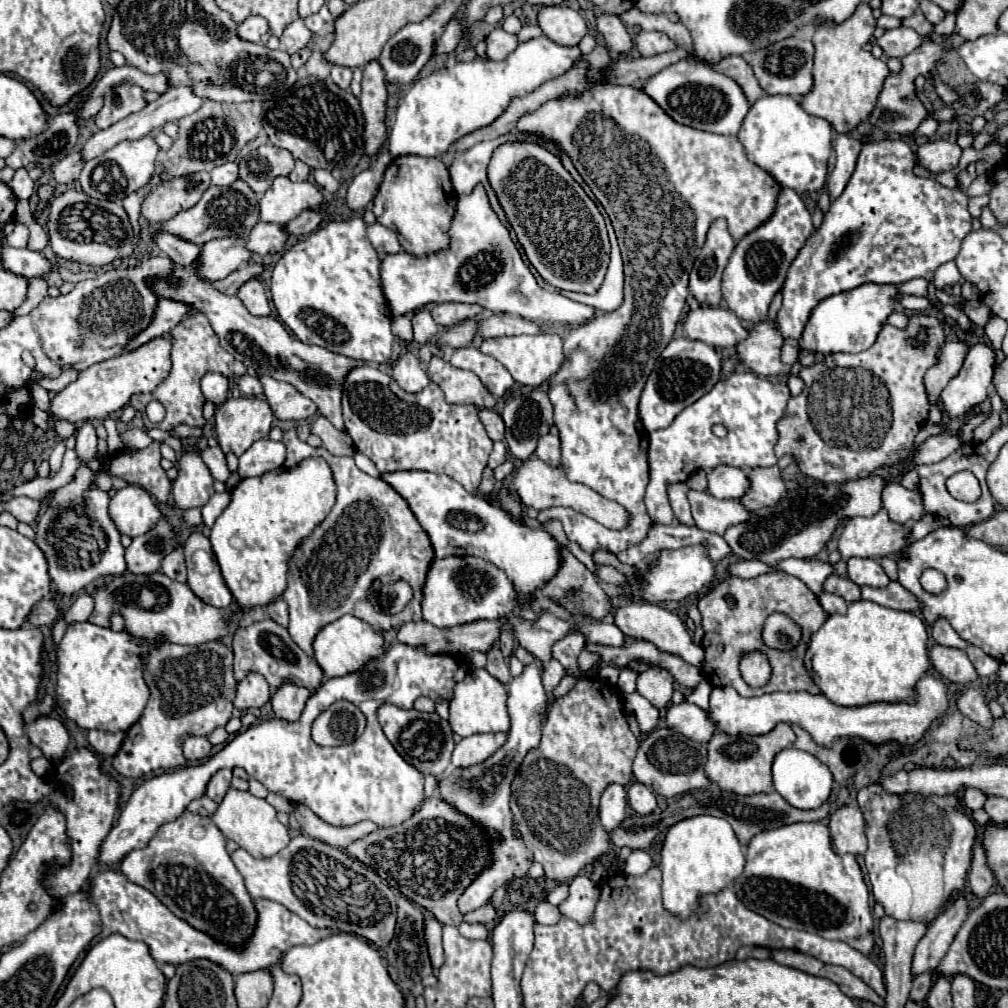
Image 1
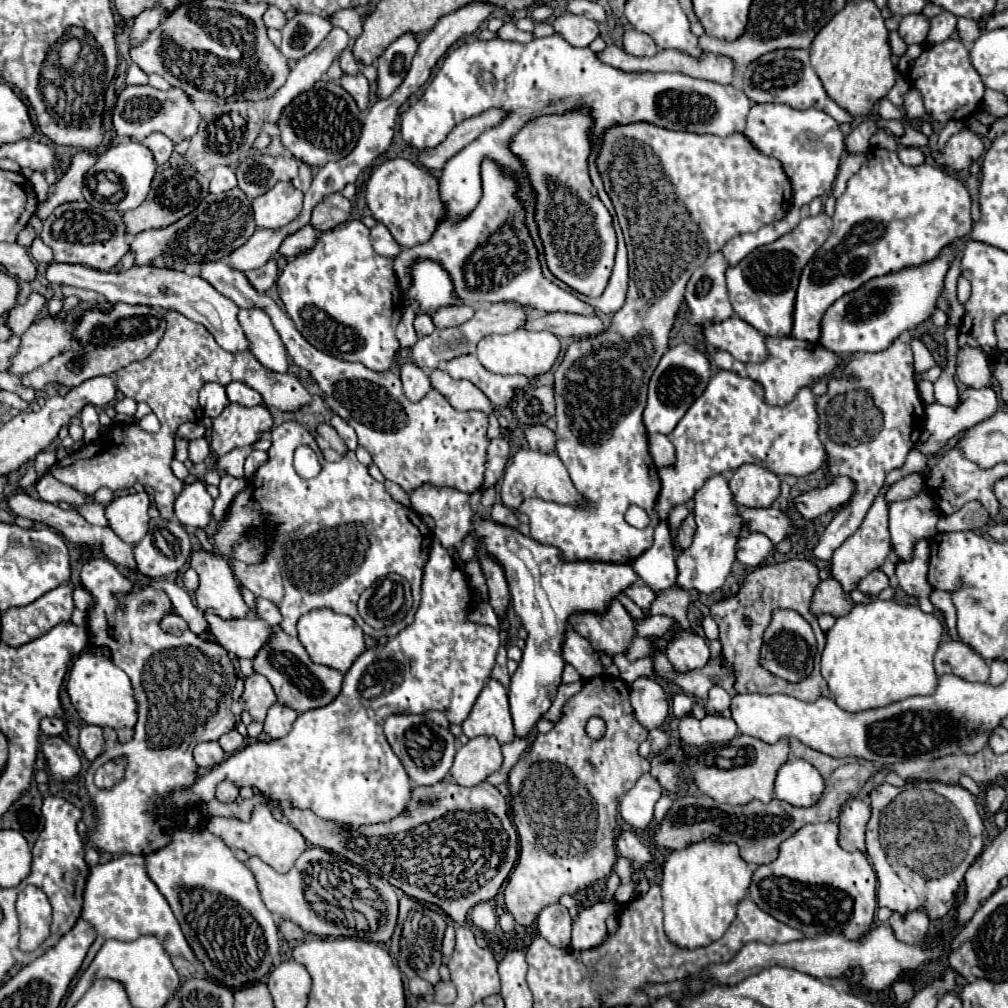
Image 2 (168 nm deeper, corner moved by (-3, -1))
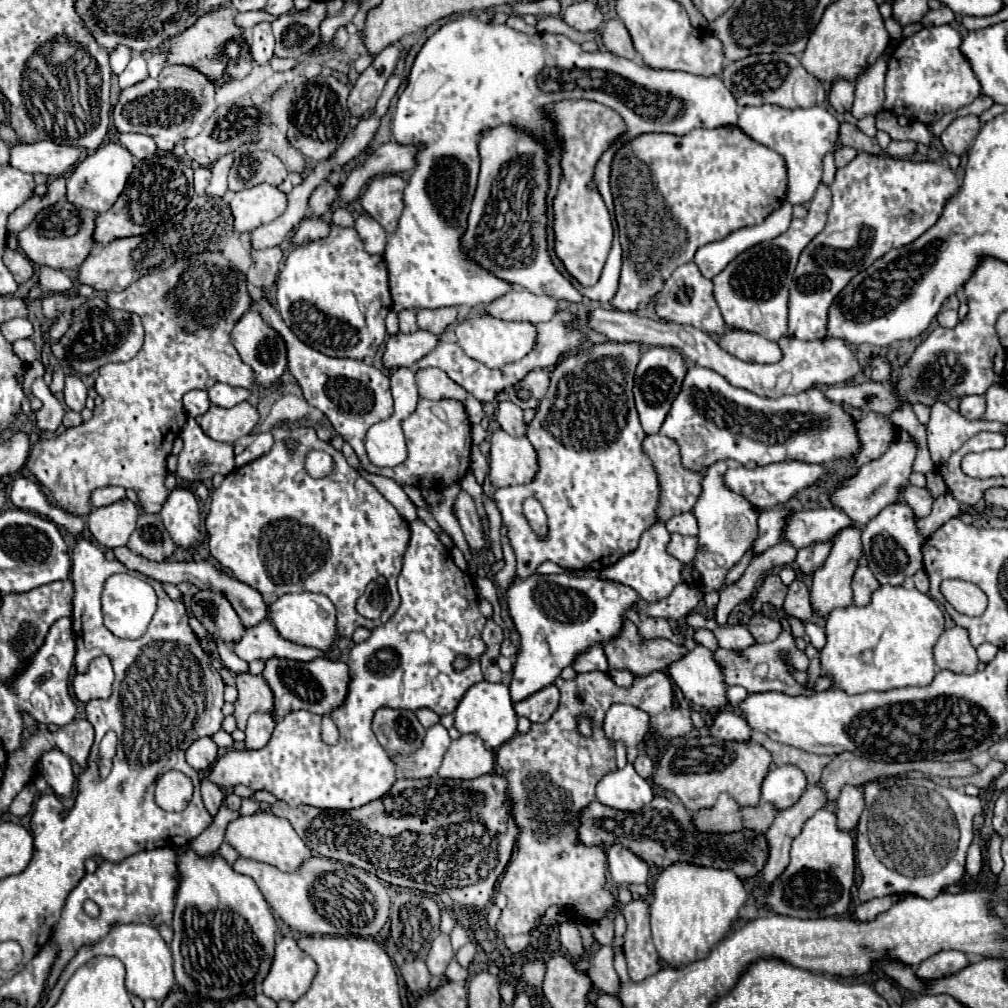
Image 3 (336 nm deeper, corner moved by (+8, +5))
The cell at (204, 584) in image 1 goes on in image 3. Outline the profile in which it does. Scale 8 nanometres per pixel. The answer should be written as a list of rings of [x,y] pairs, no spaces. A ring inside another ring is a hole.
[[[200,591],[190,605],[194,617],[204,625],[204,629],[214,637],[214,641],[222,641],[226,645],[238,643],[242,639],[242,633],[246,631],[240,623],[236,611],[226,601],[226,597],[212,593],[212,591]]]

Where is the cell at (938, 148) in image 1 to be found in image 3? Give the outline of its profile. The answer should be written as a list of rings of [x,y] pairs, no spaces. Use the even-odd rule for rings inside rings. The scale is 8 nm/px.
[[[976,115],[956,117],[946,127],[946,131],[940,135],[940,141],[942,141],[946,151],[950,151],[950,153],[960,157],[970,149],[970,145],[974,141],[974,137],[978,135],[980,127],[982,127],[982,123],[980,123],[980,119]]]

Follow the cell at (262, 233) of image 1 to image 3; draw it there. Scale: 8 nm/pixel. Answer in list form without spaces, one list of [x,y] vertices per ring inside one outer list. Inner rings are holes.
[[[306,217],[300,227],[296,229],[296,235],[292,239],[292,243],[296,245],[304,245],[310,241],[318,241],[322,237],[326,237],[330,233],[330,223],[322,217]]]

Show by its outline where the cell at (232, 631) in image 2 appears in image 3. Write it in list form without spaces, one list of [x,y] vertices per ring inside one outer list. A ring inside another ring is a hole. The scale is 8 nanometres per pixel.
[[[266,619],[256,627],[246,629],[244,637],[240,643],[232,645],[232,651],[244,659],[244,661],[254,661],[254,659],[270,659],[270,657],[282,657],[282,659],[292,659],[292,661],[314,661],[318,657],[324,659],[340,659],[342,651],[340,647],[334,643],[330,645],[328,651],[320,651],[320,649],[312,649],[312,647],[304,647],[304,645],[296,645],[292,641],[282,639],[276,629],[272,627],[272,623]]]

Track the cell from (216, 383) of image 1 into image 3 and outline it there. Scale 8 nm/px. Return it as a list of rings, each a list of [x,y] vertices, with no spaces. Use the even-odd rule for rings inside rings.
[[[188,391],[184,395],[184,409],[190,417],[198,417],[198,415],[204,415],[210,407],[210,399],[208,399],[208,393],[206,391]]]

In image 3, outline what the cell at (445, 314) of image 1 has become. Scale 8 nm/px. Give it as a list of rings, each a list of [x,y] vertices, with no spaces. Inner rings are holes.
[[[440,307],[440,309],[420,309],[416,319],[420,329],[430,329],[430,333],[442,333],[448,329],[458,317],[456,307]]]

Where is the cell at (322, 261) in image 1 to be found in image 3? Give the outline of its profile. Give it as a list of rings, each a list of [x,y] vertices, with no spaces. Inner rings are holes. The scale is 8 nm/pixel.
[[[332,225],[326,239],[296,247],[286,257],[276,287],[284,323],[304,345],[328,357],[374,357],[386,339],[384,317],[392,309],[386,263],[364,251],[356,229]]]

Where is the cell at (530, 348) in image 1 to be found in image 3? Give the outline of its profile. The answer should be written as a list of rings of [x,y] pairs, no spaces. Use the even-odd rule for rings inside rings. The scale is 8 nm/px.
[[[468,309],[454,327],[458,345],[464,349],[464,353],[486,367],[504,367],[508,363],[520,361],[536,341],[536,327],[526,321],[502,321],[498,317],[486,315],[482,309]]]

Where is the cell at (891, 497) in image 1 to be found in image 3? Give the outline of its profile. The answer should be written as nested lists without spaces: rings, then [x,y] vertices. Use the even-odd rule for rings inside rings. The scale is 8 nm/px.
[[[894,503],[880,511],[864,529],[862,529],[862,547],[868,567],[878,579],[880,585],[902,585],[908,577],[920,571],[922,565],[922,545],[924,537],[918,533],[914,523],[914,513],[906,503]]]

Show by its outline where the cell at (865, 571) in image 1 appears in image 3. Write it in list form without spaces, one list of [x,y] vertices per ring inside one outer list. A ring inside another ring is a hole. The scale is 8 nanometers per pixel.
[[[858,567],[852,579],[852,589],[854,589],[854,605],[868,605],[870,603],[870,593],[878,589],[878,581],[872,575],[868,567]]]

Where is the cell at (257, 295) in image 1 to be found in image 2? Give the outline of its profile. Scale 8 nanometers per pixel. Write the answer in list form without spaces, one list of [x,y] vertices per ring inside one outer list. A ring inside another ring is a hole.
[[[261,307],[241,309],[239,323],[245,335],[251,339],[251,353],[255,355],[255,359],[265,369],[285,373],[287,371],[287,351],[269,315],[261,311]]]

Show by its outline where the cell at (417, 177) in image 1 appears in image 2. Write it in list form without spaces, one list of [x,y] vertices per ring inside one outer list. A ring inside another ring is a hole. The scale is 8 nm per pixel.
[[[395,157],[379,165],[367,185],[367,205],[371,215],[383,223],[401,247],[415,247],[427,243],[445,217],[445,203],[439,197],[437,177],[411,159]]]

